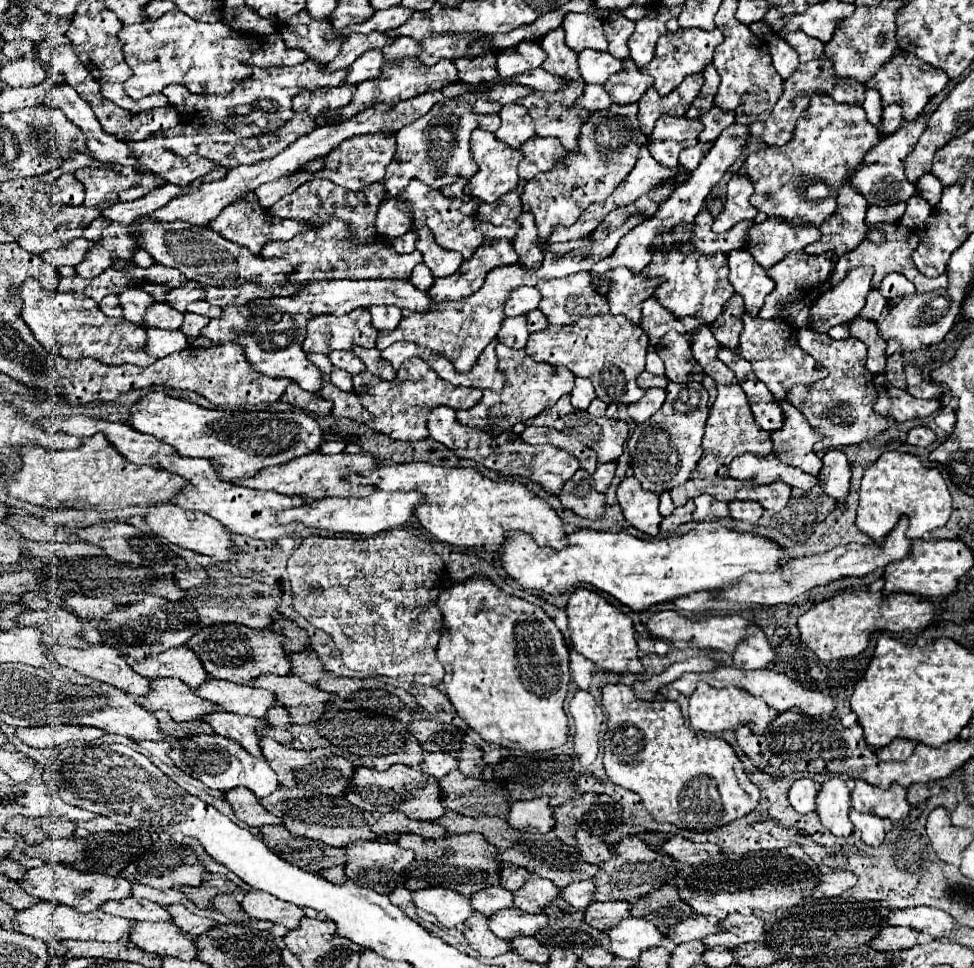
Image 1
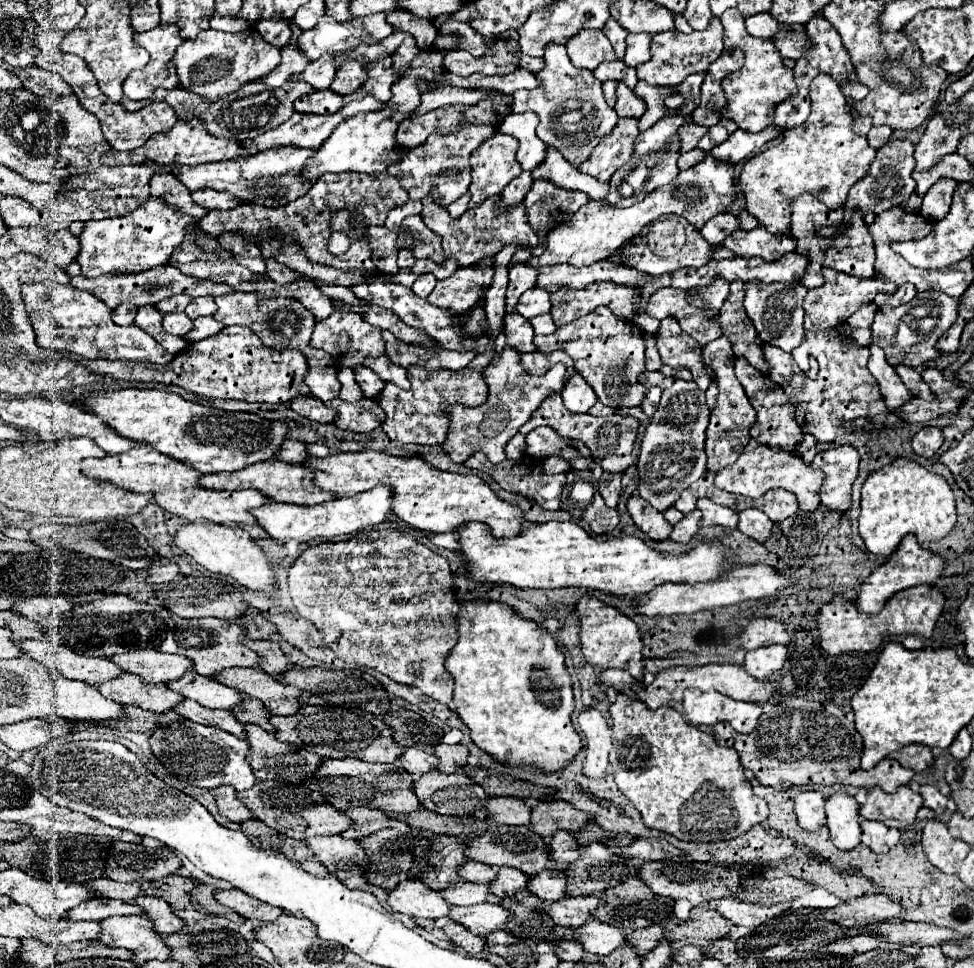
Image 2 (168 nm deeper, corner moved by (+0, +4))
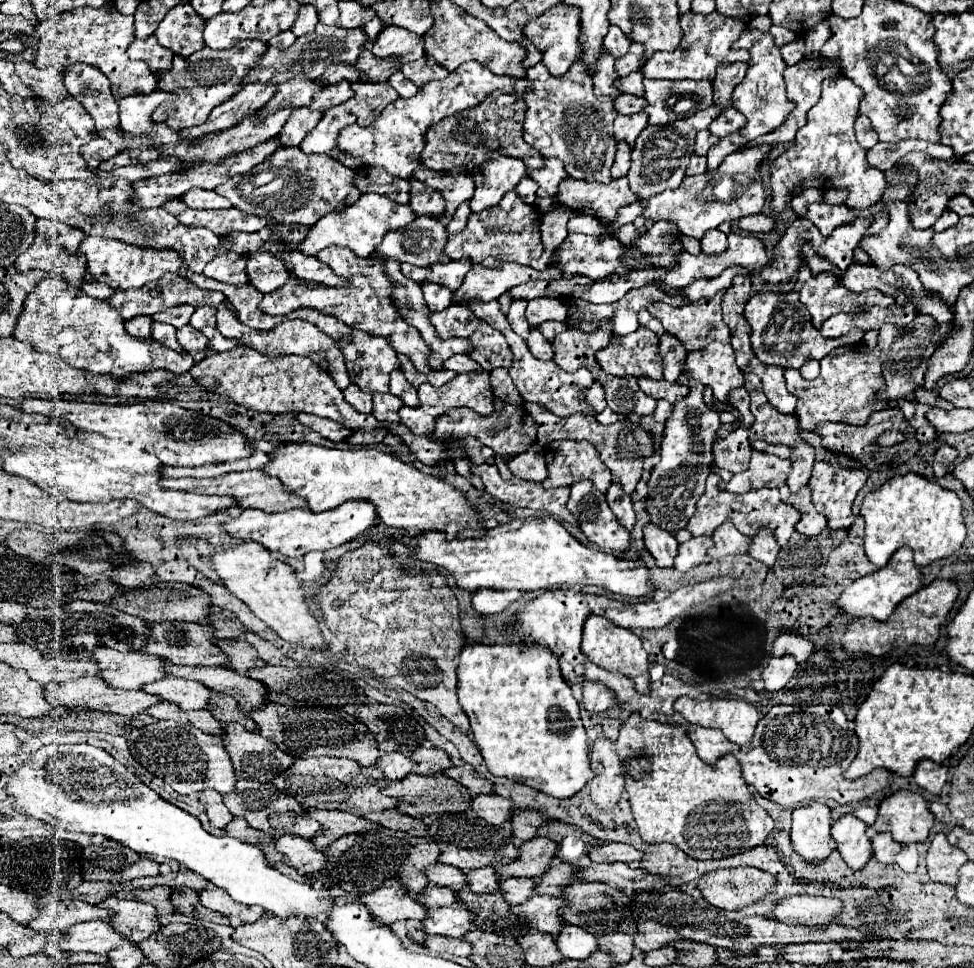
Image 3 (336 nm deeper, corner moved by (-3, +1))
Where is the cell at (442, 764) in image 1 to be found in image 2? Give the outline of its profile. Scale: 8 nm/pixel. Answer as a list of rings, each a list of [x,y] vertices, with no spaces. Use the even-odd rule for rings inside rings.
[[[406,748],[402,758],[400,758],[400,764],[404,770],[408,770],[410,774],[416,774],[416,776],[424,776],[426,772],[434,770],[436,764],[438,764],[438,756],[434,754],[428,754],[424,750],[418,750],[418,748]]]

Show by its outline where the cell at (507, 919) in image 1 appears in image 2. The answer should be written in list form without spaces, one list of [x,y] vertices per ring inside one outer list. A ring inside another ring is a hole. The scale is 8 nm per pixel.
[[[484,902],[478,906],[452,906],[450,918],[470,928],[478,936],[486,936],[494,930],[504,930],[510,922],[510,910],[500,908],[496,902]]]

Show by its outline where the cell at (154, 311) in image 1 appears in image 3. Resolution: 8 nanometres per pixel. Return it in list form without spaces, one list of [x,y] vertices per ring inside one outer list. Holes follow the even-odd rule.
[[[191,325],[177,329],[177,341],[181,343],[181,347],[185,351],[203,351],[209,347],[209,341],[205,339],[205,335],[201,331],[193,329]]]

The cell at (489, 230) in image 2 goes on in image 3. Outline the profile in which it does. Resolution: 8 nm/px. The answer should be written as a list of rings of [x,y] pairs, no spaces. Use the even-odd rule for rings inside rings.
[[[507,191],[499,205],[489,207],[481,213],[471,213],[467,227],[461,235],[451,235],[445,247],[449,259],[461,259],[463,255],[471,257],[471,263],[481,263],[483,267],[501,267],[501,263],[529,265],[533,259],[539,259],[543,253],[543,243],[539,237],[539,213],[533,205],[527,205],[517,191]]]

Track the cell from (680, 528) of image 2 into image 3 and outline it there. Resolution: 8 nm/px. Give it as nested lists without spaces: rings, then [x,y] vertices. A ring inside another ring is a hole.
[[[693,537],[691,541],[679,545],[679,555],[675,557],[675,569],[681,573],[701,565],[707,557],[707,549],[711,547],[711,537]]]

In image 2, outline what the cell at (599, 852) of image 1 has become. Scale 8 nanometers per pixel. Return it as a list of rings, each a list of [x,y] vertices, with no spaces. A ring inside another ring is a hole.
[[[558,830],[548,840],[548,844],[550,844],[550,850],[552,850],[552,860],[556,864],[570,864],[570,862],[578,860],[578,856],[582,856],[582,852],[586,850],[584,846],[578,844],[574,834],[570,834],[566,830]]]

